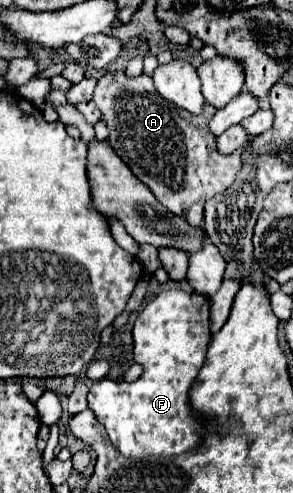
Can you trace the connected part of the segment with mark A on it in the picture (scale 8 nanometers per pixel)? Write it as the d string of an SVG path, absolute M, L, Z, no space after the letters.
M109 71L105 73L95 87L93 101L97 103L99 111L103 113L107 127L109 127L109 143L115 149L115 153L129 165L129 169L139 177L141 183L145 183L157 201L175 217L183 217L191 227L203 225L203 205L215 197L217 193L223 193L235 179L241 167L241 151L247 147L247 143L235 151L235 155L219 155L215 153L215 137L207 131L207 119L215 113L215 109L205 107L203 115L193 115L191 119L181 117L181 109L173 103L167 103L161 99L161 95L153 87L153 79L149 75L139 75L135 79L127 79L123 71Z

